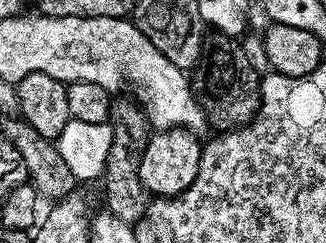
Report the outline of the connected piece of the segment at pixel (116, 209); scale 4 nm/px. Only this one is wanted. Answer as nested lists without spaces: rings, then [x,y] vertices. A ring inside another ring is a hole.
[[[115,101],[110,108],[110,125],[114,127],[112,136],[112,148],[108,152],[108,164],[104,175],[106,182],[106,206],[105,209],[114,218],[136,224],[146,215],[148,195],[142,187],[140,180],[140,160],[146,147],[146,139],[150,137],[152,130],[146,120],[146,114],[141,106],[133,101]]]

